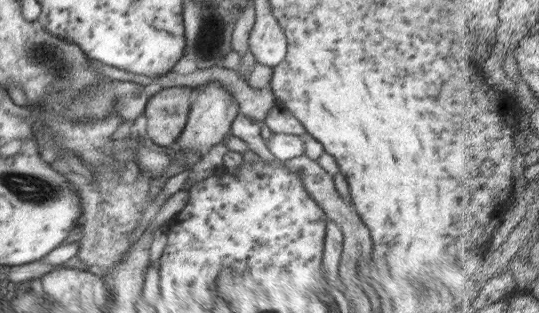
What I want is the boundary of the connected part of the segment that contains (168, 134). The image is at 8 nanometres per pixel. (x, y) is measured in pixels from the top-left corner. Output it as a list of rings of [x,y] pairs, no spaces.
[[[177,86],[162,89],[148,100],[144,115],[152,143],[167,146],[178,139],[187,123],[194,94],[189,86]]]

